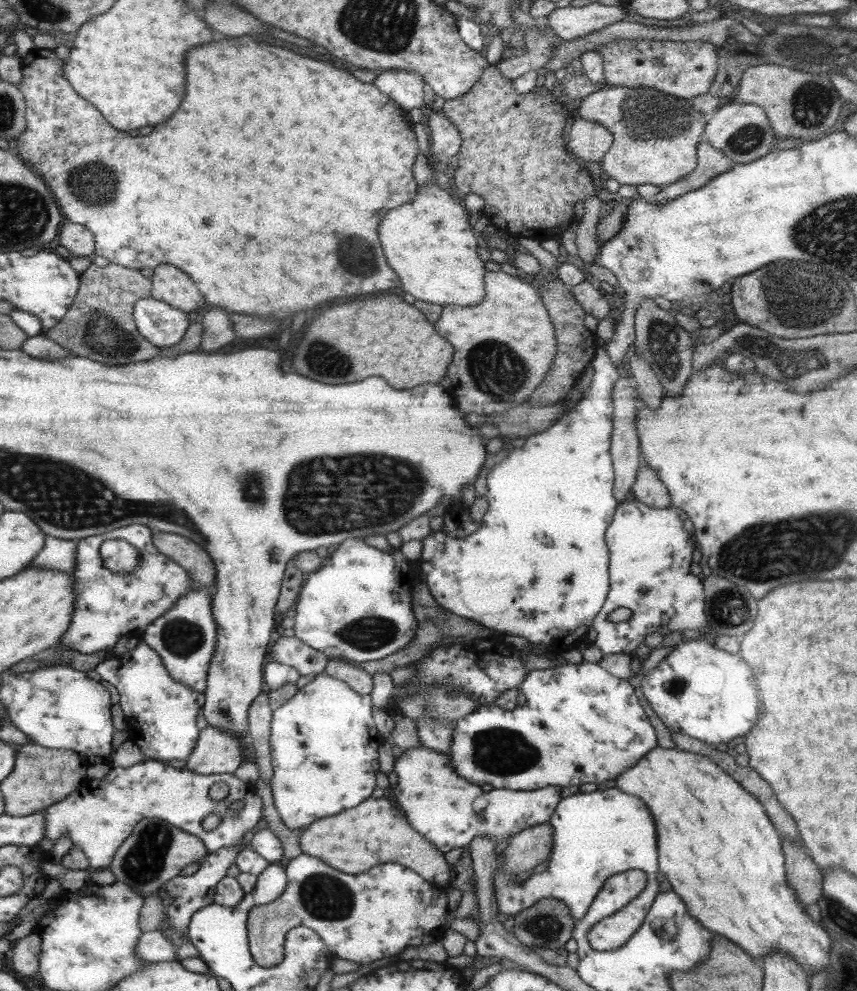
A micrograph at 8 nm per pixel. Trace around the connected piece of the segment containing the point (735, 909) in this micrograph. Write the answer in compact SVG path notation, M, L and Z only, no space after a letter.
M656 746L654 750L644 754L638 760L636 766L632 766L626 772L622 772L615 780L616 788L619 788L626 794L642 798L646 802L646 806L650 808L650 812L654 816L654 822L658 826L658 862L660 862L660 872L666 874L672 890L686 903L688 912L694 918L697 918L704 925L704 928L707 928L712 933L721 934L728 940L735 942L736 945L744 949L758 963L761 963L768 953L782 951L794 957L795 961L803 966L807 974L829 971L829 964L831 963L829 952L833 943L833 935L804 911L804 905L800 905L801 902L797 899L794 889L790 887L786 879L785 856L782 850L783 840L781 839L780 832L775 829L764 808L758 802L758 799L754 798L753 794L739 786L738 782L735 782L728 774L724 773L724 770L718 768L714 762L710 761L710 758L677 748L661 748L660 746Z

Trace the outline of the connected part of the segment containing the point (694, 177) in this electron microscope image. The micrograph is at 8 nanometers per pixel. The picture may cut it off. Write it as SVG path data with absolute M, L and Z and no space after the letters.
M702 139L697 144L696 168L675 183L662 186L655 196L655 202L652 203L673 201L681 194L698 190L719 174L728 171L731 168L730 164L732 161L721 150Z

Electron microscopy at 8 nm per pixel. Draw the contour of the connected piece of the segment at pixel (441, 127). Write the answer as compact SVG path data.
M426 109L426 123L432 139L430 152L439 160L439 166L454 164L462 139L453 122L443 115L443 111Z

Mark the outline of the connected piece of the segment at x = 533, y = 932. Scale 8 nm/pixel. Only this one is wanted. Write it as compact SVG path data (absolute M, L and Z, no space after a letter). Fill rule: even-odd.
M542 898L515 914L513 935L526 946L558 950L572 938L575 920L561 900Z

